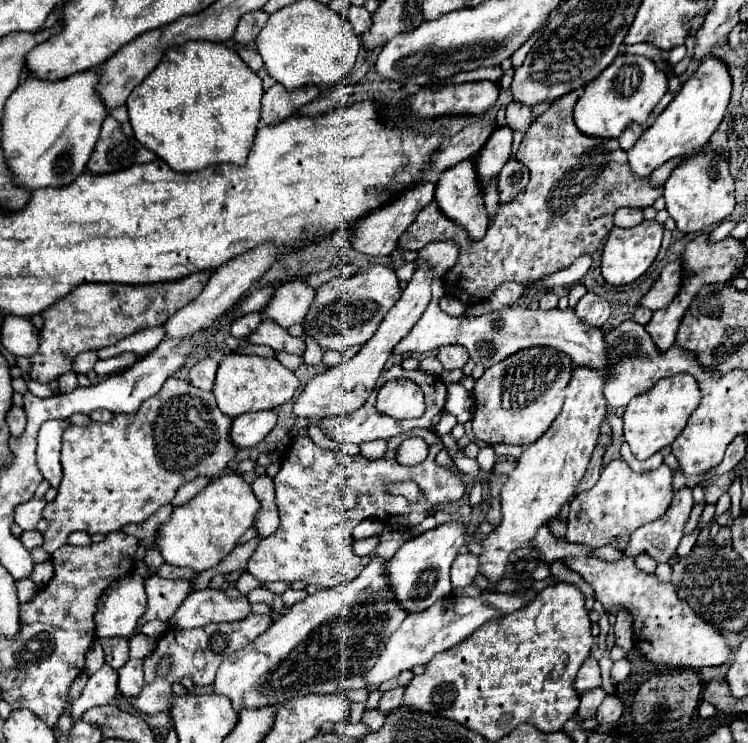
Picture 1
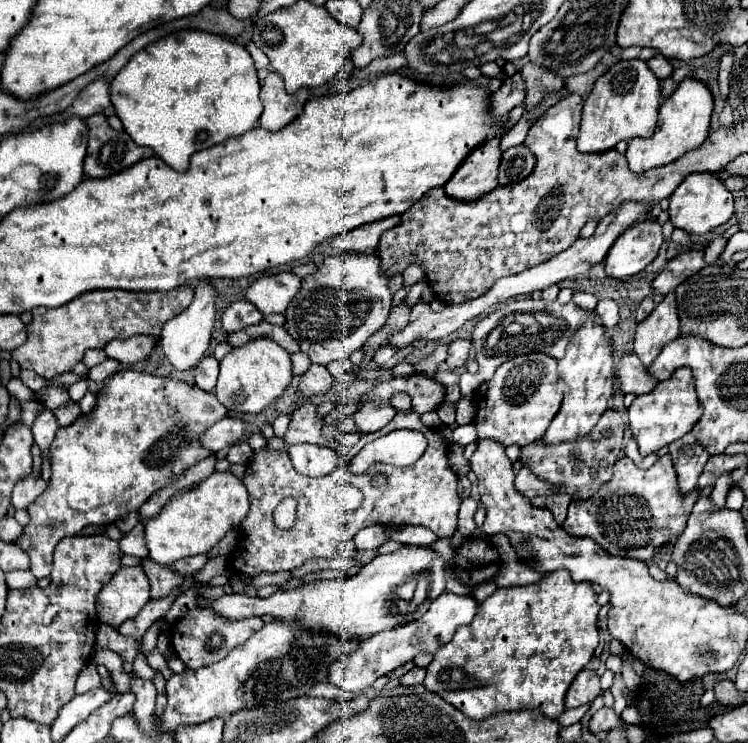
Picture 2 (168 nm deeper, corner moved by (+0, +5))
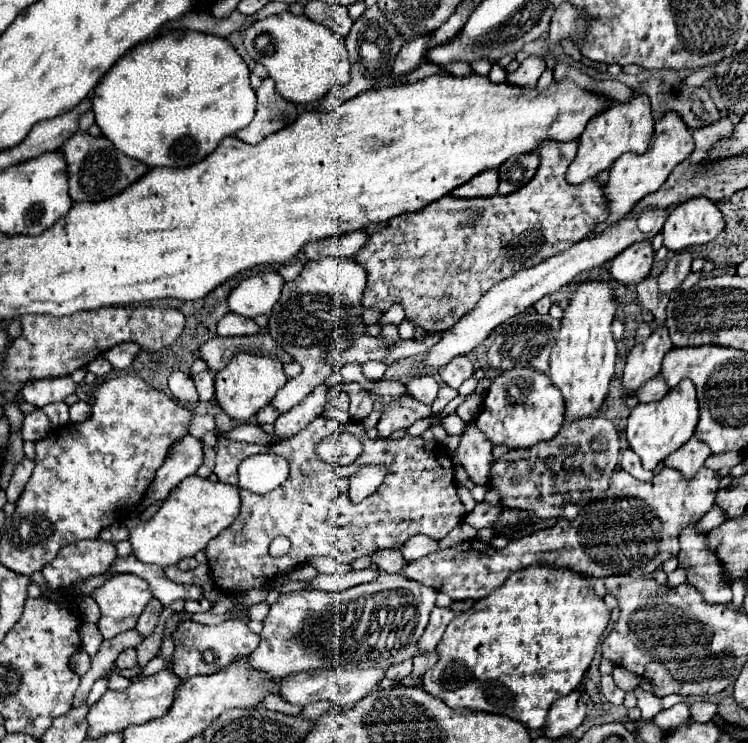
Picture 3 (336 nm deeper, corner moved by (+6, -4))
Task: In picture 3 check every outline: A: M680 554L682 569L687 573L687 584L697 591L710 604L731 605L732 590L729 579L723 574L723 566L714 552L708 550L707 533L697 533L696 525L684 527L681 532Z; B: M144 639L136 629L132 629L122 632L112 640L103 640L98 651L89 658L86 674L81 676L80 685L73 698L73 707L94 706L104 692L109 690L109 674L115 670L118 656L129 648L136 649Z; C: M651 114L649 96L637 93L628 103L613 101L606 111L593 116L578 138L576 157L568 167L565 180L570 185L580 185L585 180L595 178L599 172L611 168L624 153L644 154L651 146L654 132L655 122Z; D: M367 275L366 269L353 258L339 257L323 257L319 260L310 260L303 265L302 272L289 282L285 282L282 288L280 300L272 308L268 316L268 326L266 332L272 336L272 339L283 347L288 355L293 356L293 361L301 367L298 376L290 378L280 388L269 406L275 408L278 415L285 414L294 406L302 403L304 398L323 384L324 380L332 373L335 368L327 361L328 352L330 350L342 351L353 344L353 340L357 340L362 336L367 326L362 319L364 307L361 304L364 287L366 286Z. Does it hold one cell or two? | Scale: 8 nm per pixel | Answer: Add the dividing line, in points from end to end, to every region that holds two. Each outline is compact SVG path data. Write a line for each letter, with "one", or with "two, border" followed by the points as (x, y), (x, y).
A: one
B: two, border (108, 675), (100, 677), (91, 686), (85, 699), (85, 704)
C: one
D: one

